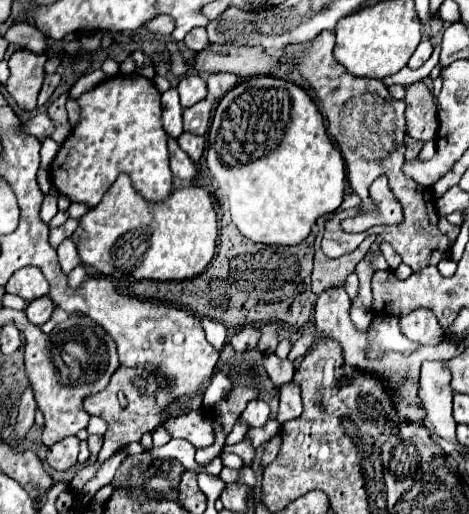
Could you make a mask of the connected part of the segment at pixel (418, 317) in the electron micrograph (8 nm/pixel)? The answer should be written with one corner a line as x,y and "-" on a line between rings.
417,309
413,313
409,313
407,317
399,319
403,333
411,339
417,341
421,345
437,345
443,339
443,331
435,319
435,315
431,315
429,309

